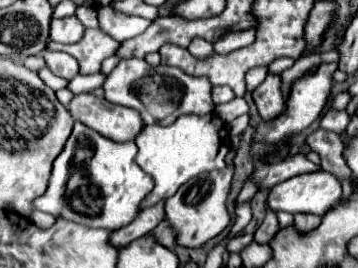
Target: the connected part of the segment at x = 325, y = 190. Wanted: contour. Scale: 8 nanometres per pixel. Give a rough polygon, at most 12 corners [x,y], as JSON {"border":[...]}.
{"border":[[324,170],[276,184],[274,212],[322,216],[342,196],[340,180]]}

